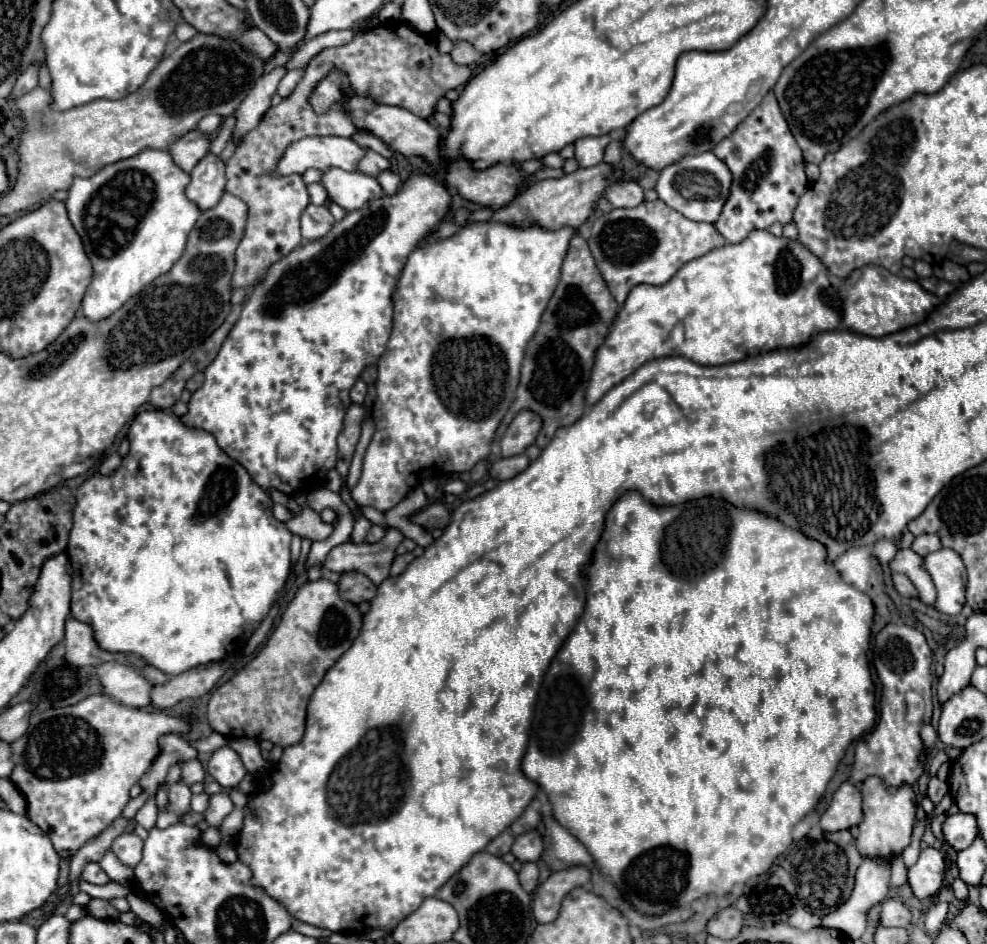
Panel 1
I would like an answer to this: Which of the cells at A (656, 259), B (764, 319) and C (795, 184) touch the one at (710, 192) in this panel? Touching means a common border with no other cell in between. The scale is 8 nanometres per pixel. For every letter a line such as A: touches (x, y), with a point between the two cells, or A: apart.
A: touches (684, 214)
B: apart
C: touches (730, 183)

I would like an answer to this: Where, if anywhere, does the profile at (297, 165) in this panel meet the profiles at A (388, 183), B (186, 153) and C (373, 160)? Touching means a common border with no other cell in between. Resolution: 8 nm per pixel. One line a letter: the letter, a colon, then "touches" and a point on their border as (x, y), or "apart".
A: apart
B: apart
C: touches (359, 158)

